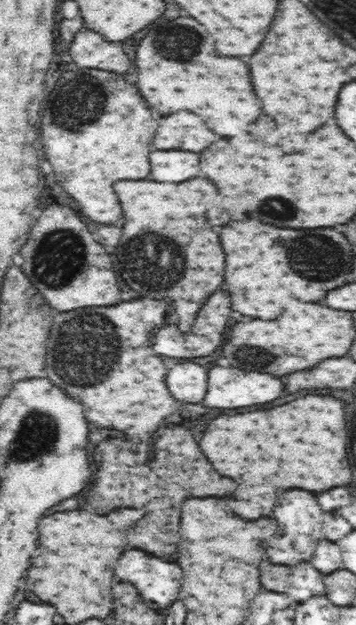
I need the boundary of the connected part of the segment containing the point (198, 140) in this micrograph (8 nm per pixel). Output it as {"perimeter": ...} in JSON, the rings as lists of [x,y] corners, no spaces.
{"perimeter":[[[177,111],[173,115],[159,119],[159,129],[153,137],[155,149],[183,149],[199,153],[207,149],[213,141],[217,141],[217,133],[213,133],[195,113]]]}

